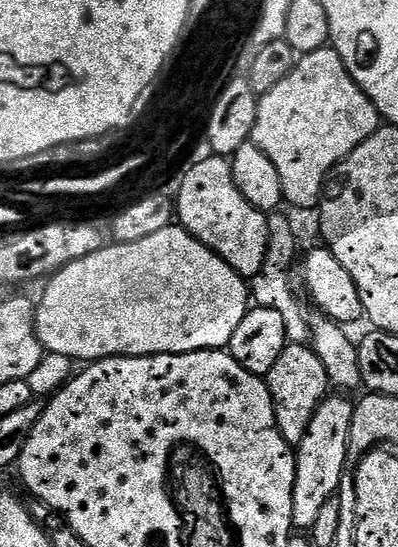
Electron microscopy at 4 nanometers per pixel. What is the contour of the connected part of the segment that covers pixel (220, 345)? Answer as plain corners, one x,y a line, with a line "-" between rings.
171,225
160,229
157,233
152,233
149,237
144,237
141,241
131,243
114,243
100,248
96,253
92,253
83,259
72,261
63,267
61,271
54,272
52,278
45,284
46,292
36,303
36,329
42,342
43,348
49,353
60,353
64,357
75,361
97,361
100,359
113,359
120,355
183,355
186,352
219,350
229,346
233,333
243,321
250,308
250,294
247,280
242,275
236,273
227,262
208,249
198,239
192,237
180,225

